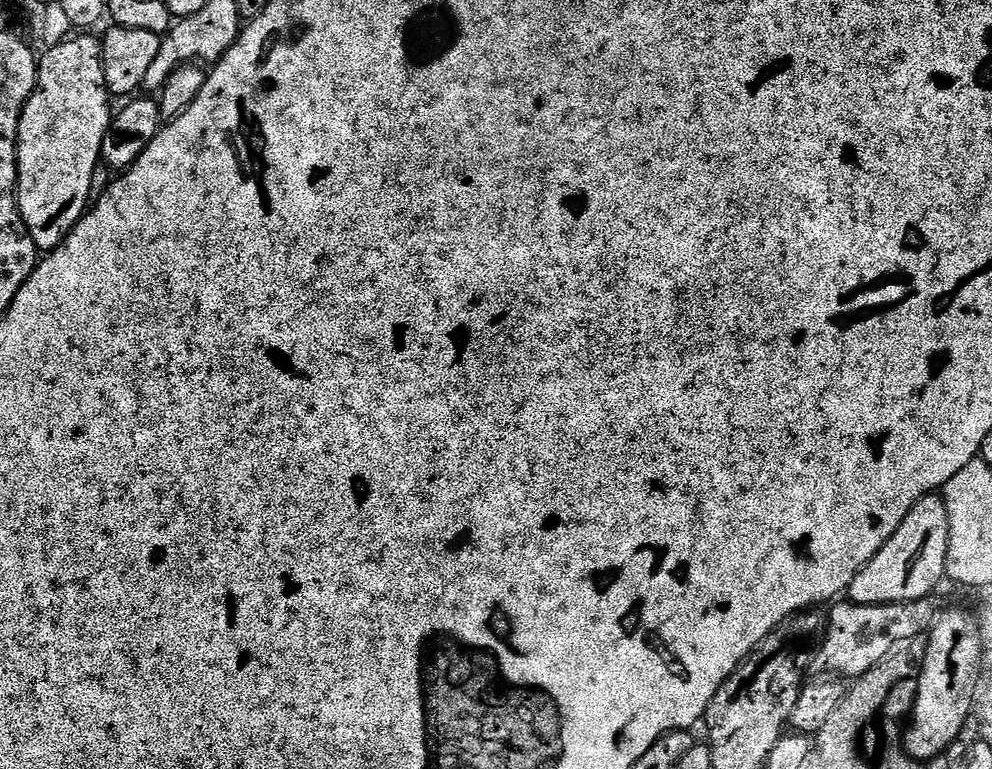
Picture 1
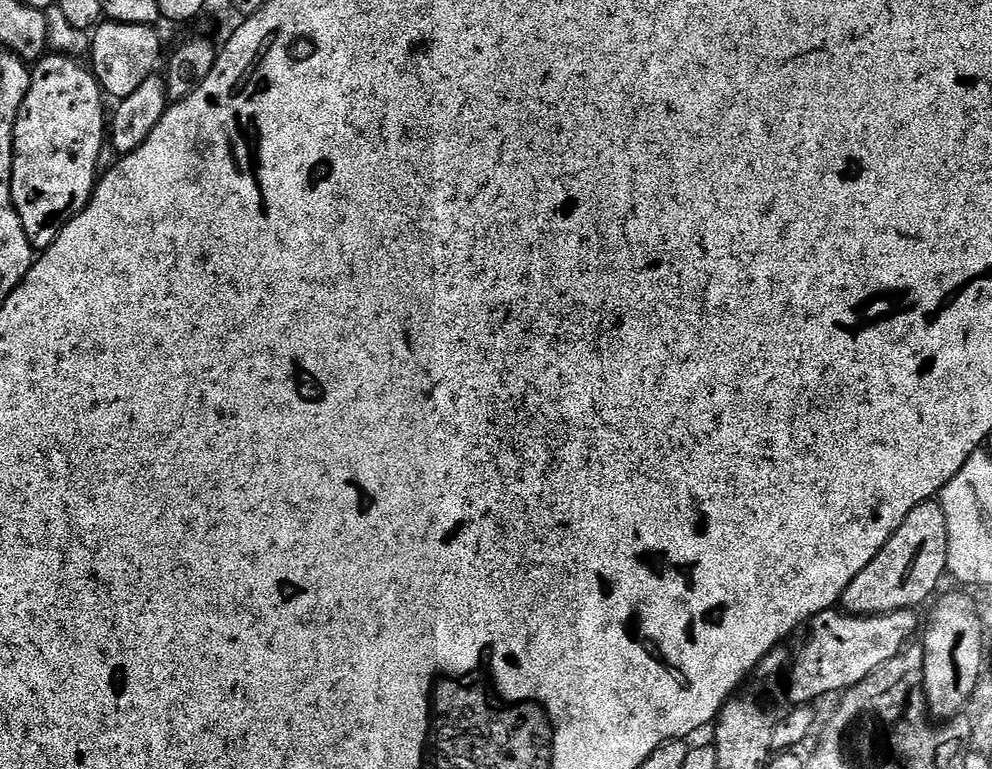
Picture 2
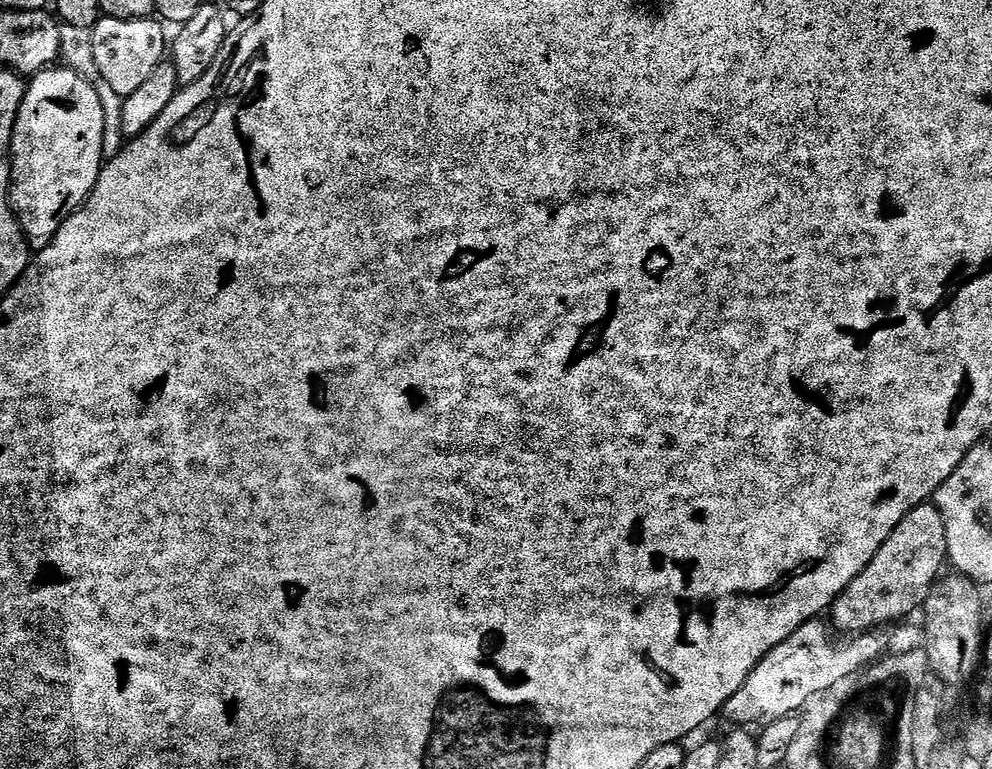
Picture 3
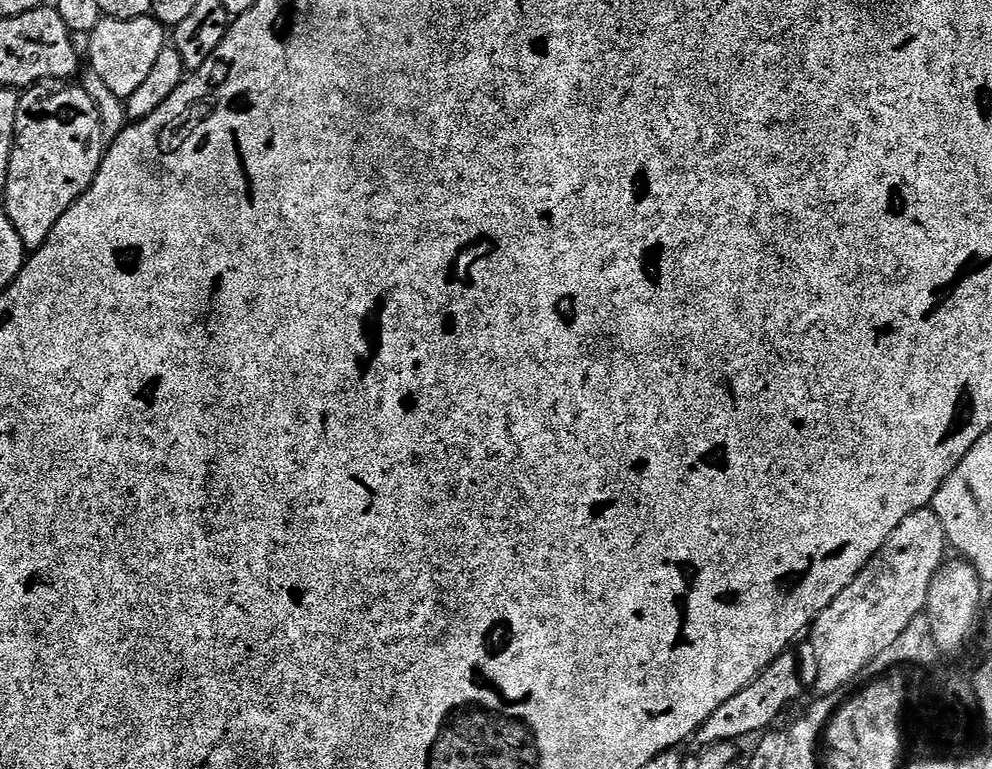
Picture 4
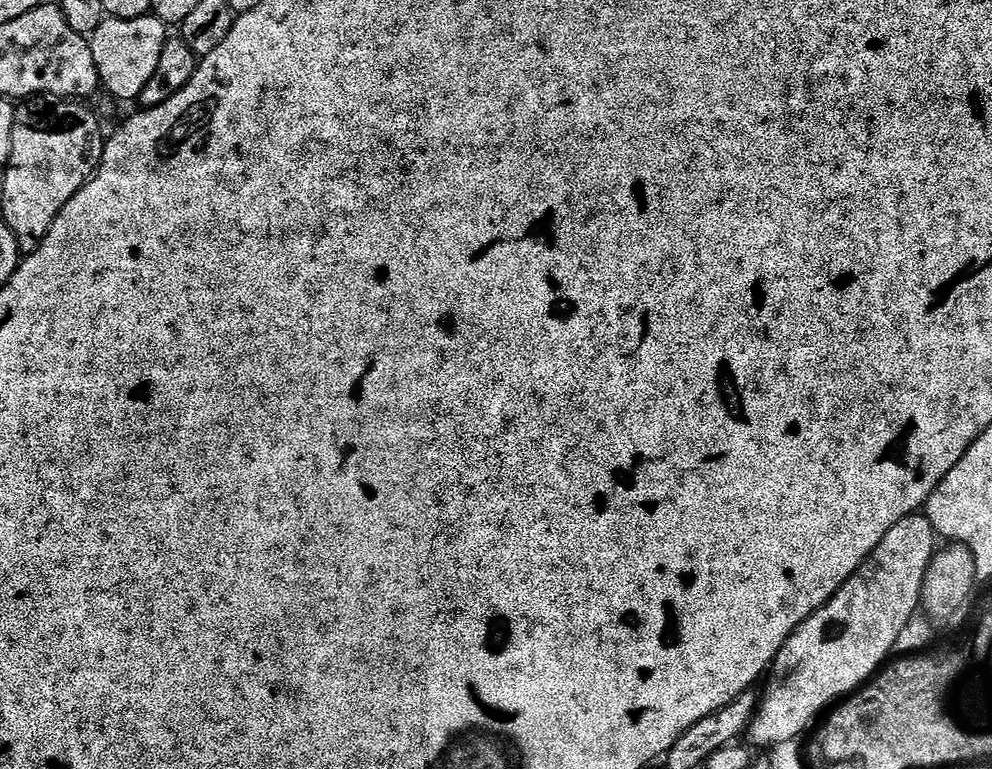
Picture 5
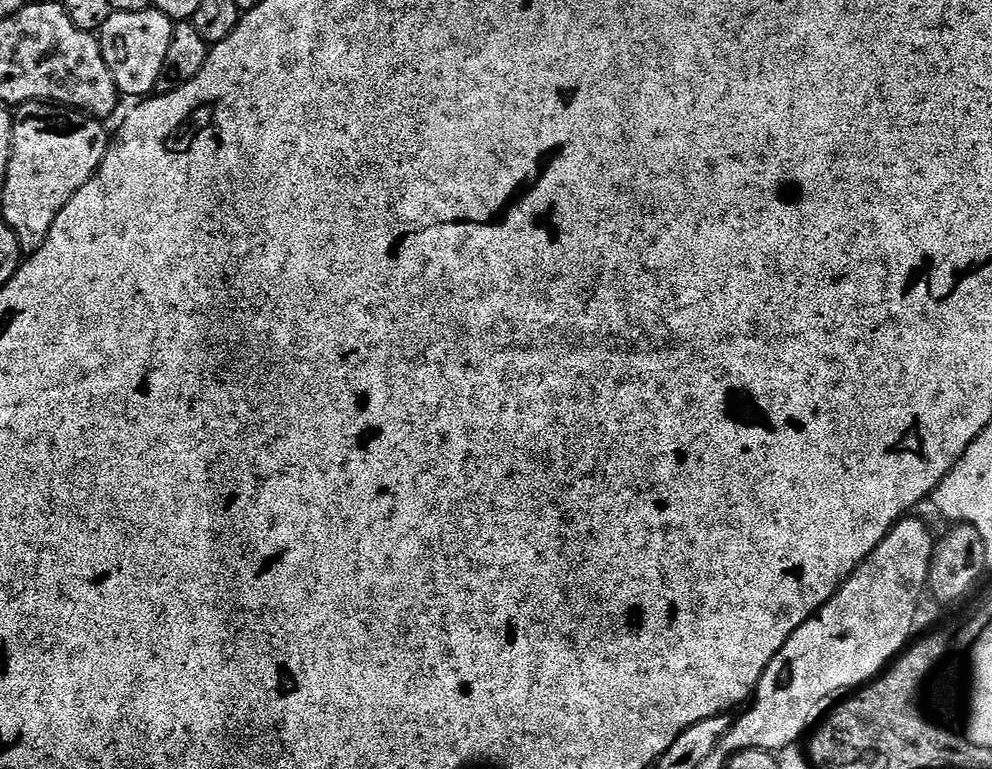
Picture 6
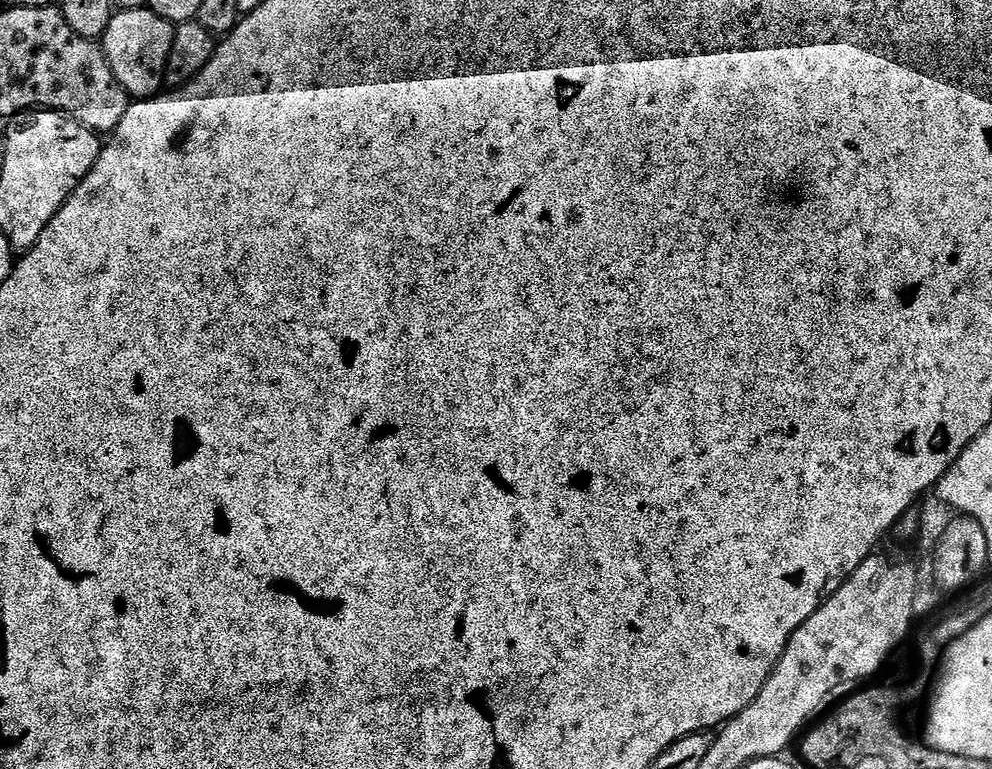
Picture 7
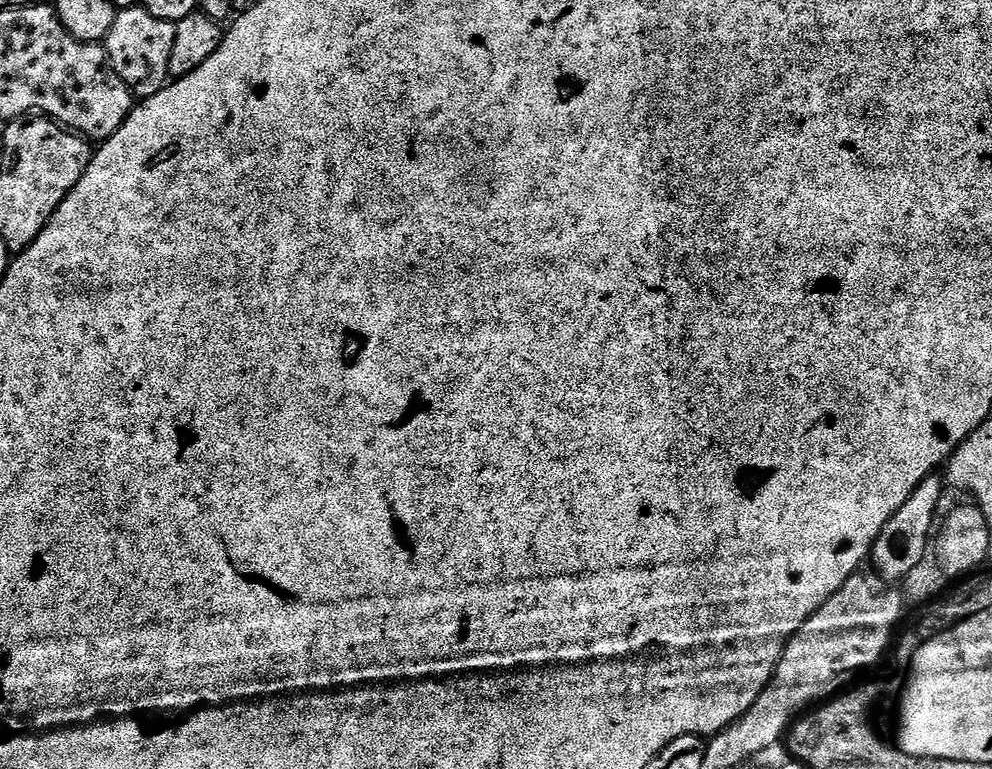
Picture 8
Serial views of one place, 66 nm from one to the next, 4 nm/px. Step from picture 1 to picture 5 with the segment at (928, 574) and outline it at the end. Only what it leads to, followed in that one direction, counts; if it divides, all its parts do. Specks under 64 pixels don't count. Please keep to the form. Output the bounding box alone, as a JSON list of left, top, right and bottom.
[747,514,938,750]

